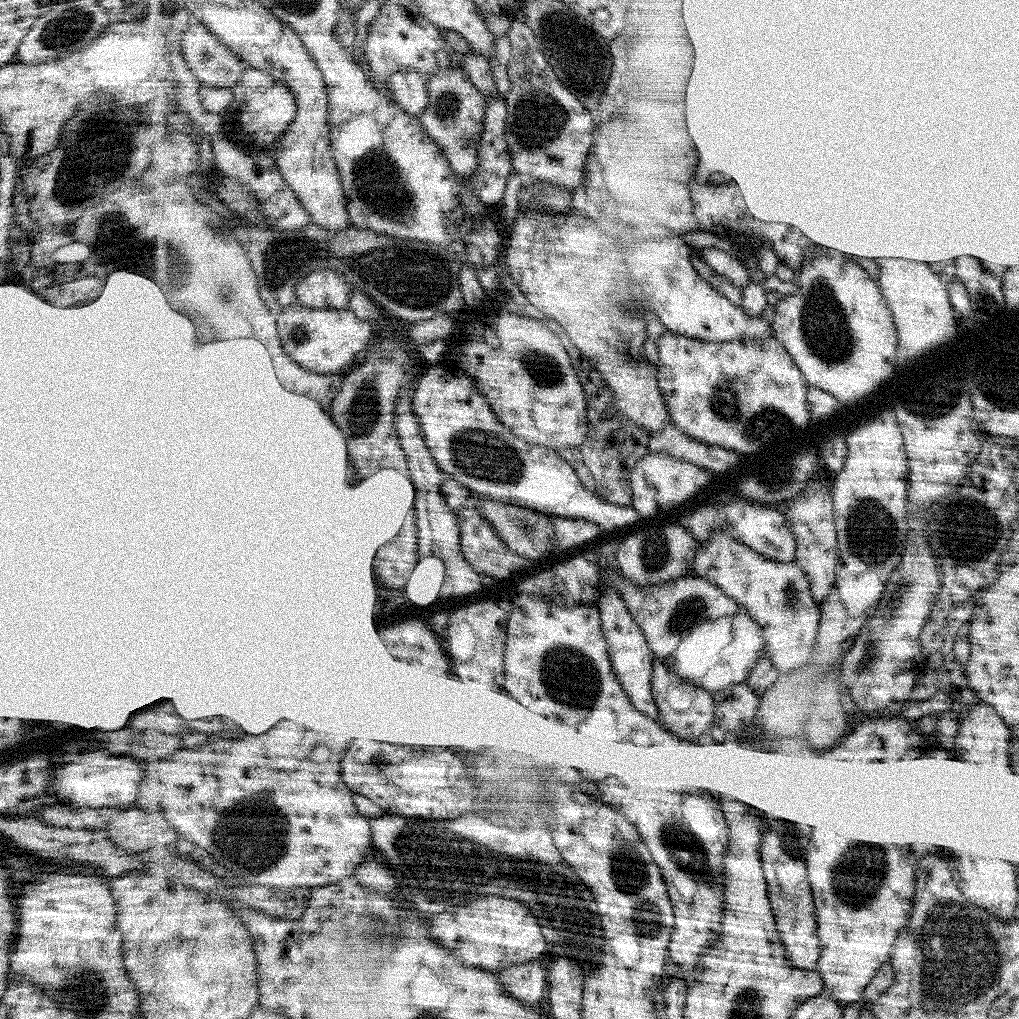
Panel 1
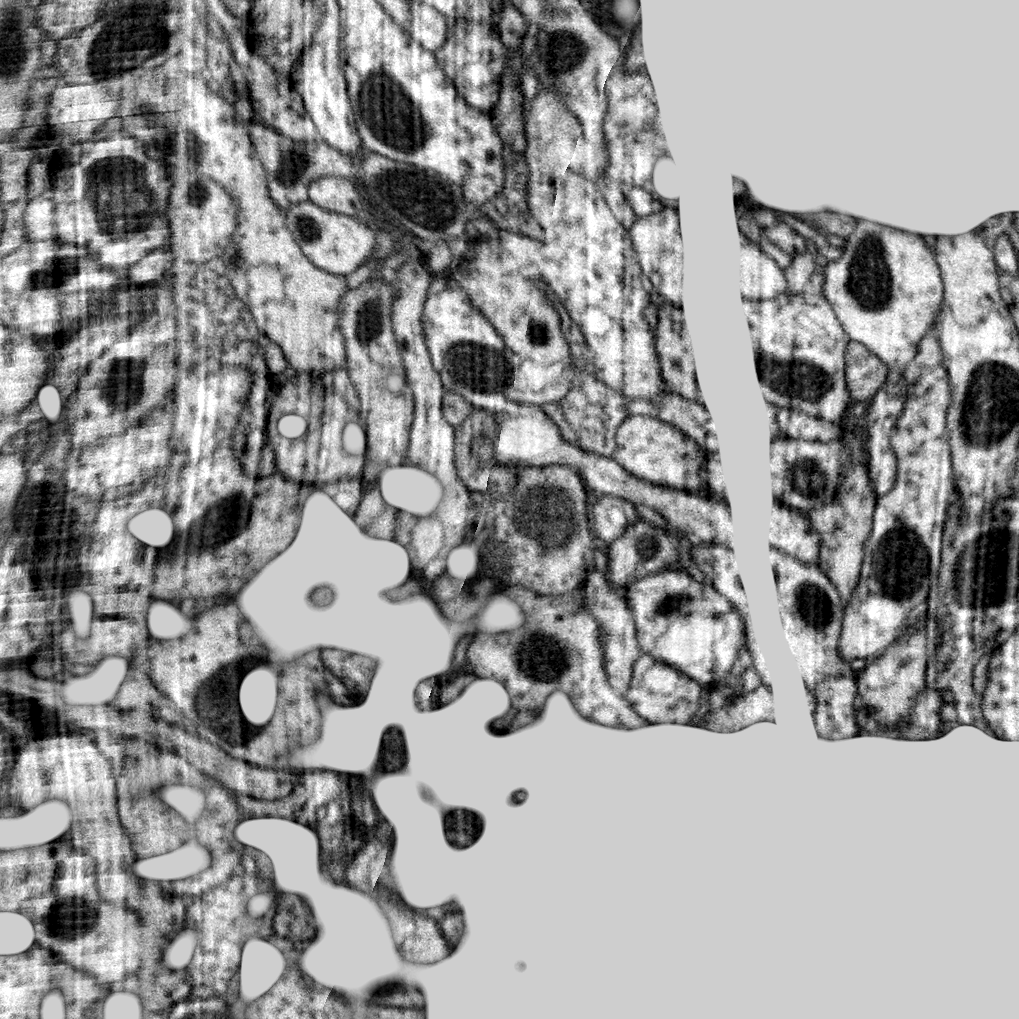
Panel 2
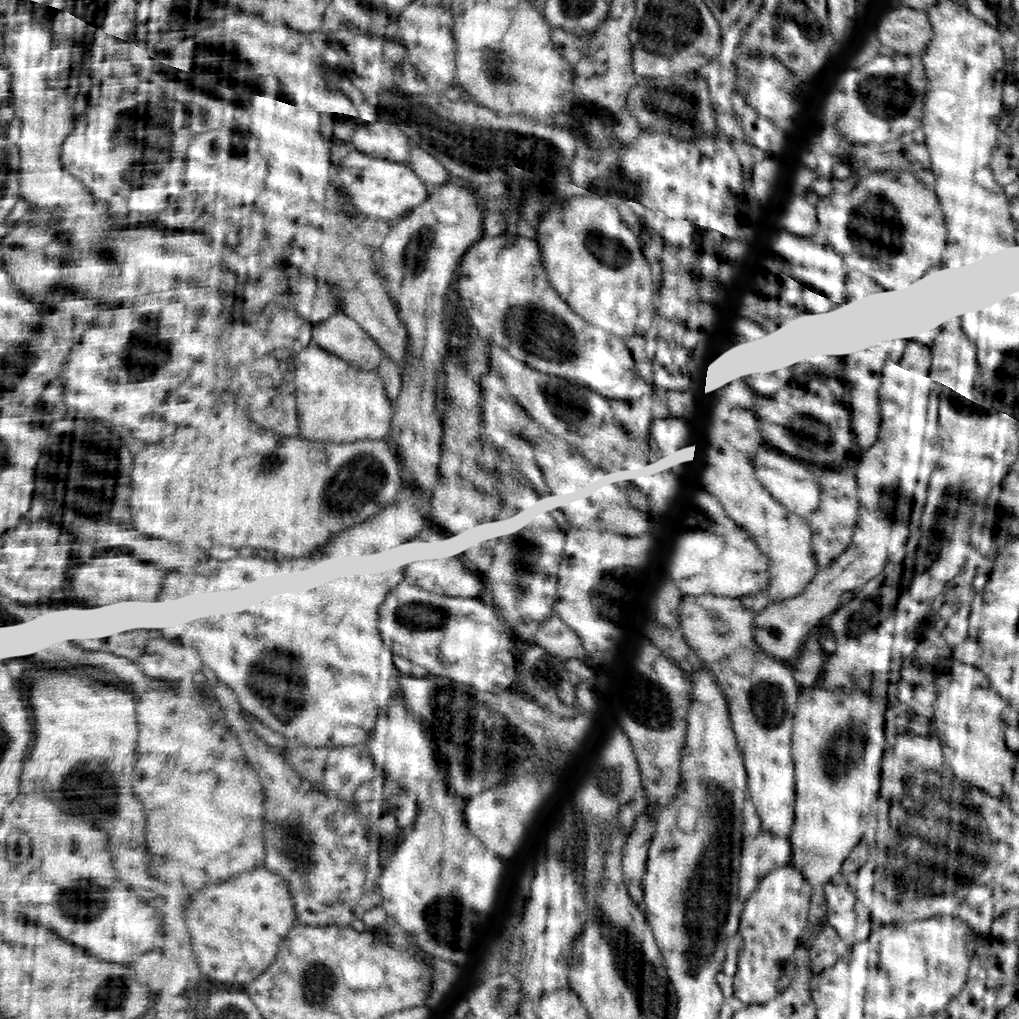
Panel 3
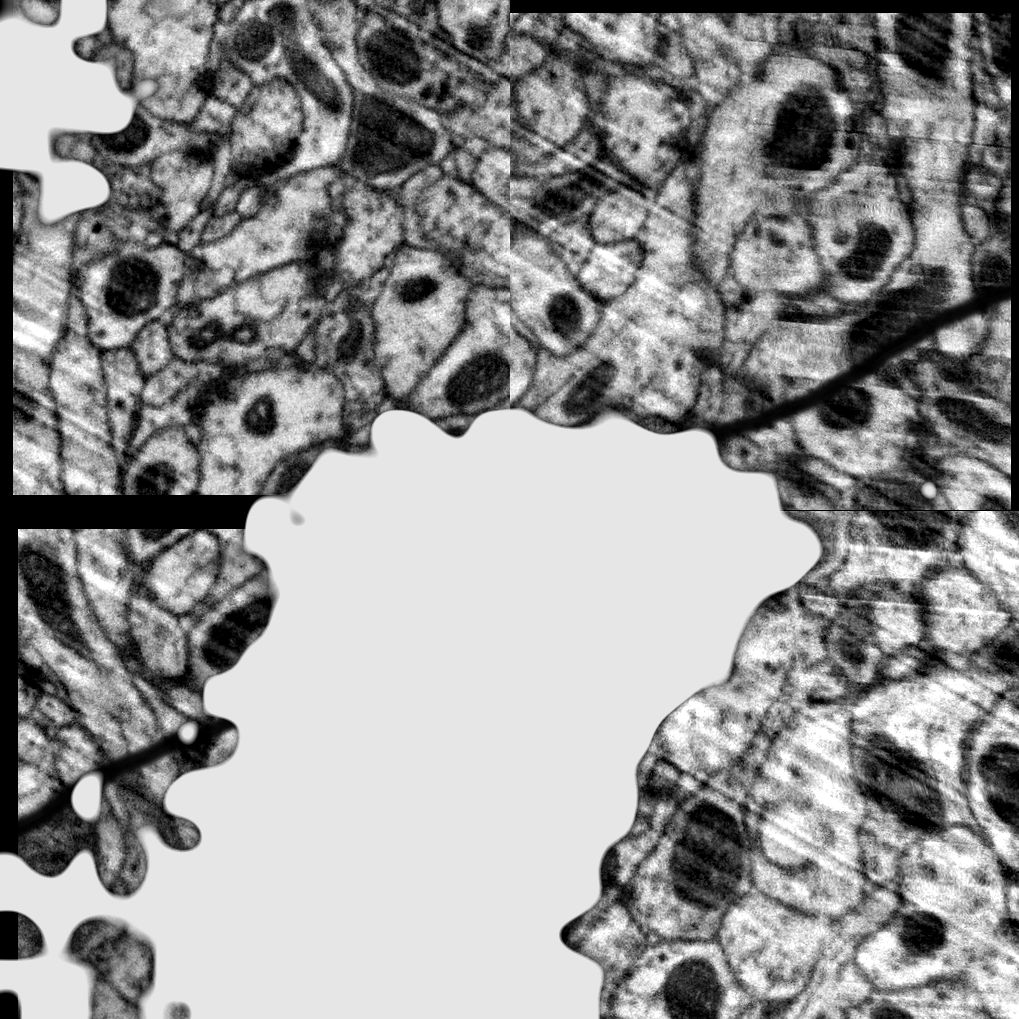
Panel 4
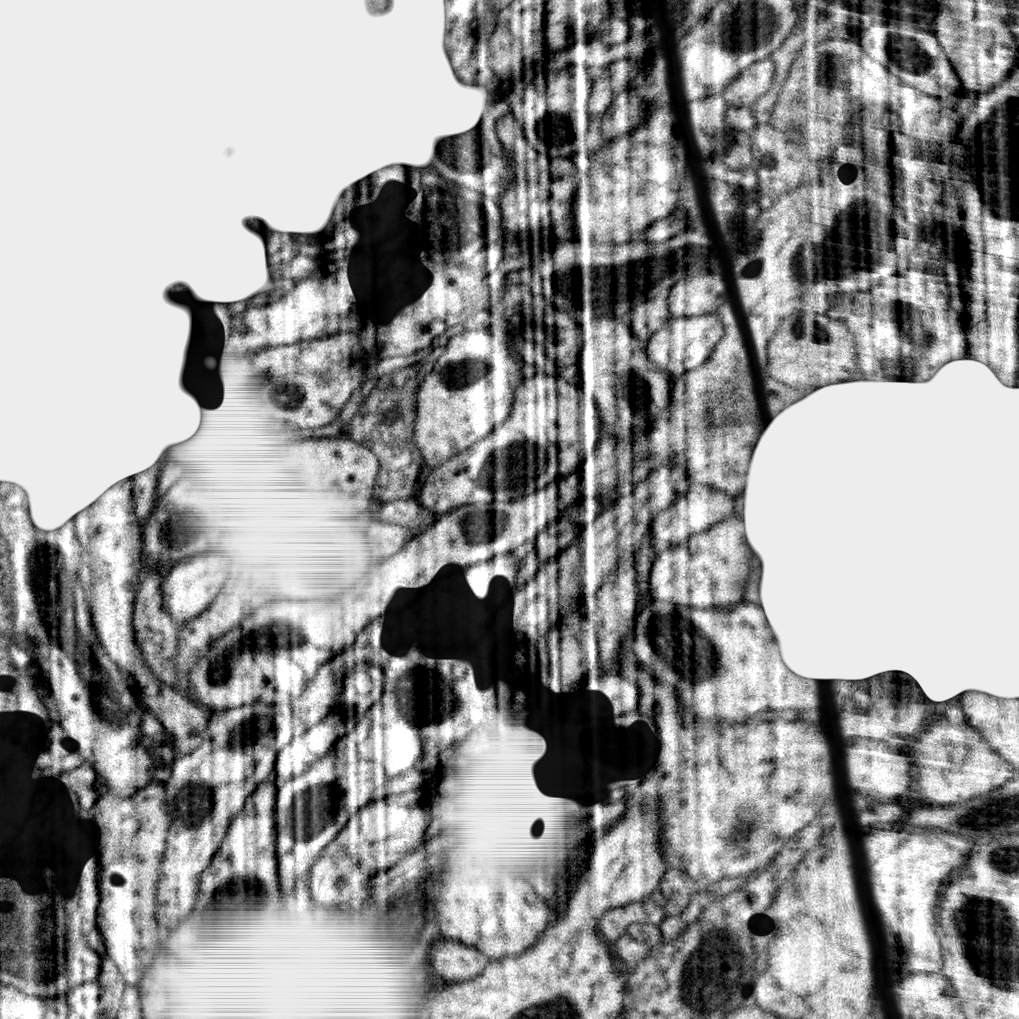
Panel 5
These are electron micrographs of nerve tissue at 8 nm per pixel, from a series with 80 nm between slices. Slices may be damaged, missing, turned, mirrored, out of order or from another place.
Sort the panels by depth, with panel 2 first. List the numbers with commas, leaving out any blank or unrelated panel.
2, 1, 3, 5, 4

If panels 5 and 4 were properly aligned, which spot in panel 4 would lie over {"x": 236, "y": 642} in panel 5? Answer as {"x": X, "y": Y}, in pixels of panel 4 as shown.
{"x": 235, "y": 619}

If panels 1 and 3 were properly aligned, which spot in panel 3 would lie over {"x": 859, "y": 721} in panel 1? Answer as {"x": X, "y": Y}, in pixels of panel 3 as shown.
{"x": 846, "y": 671}

